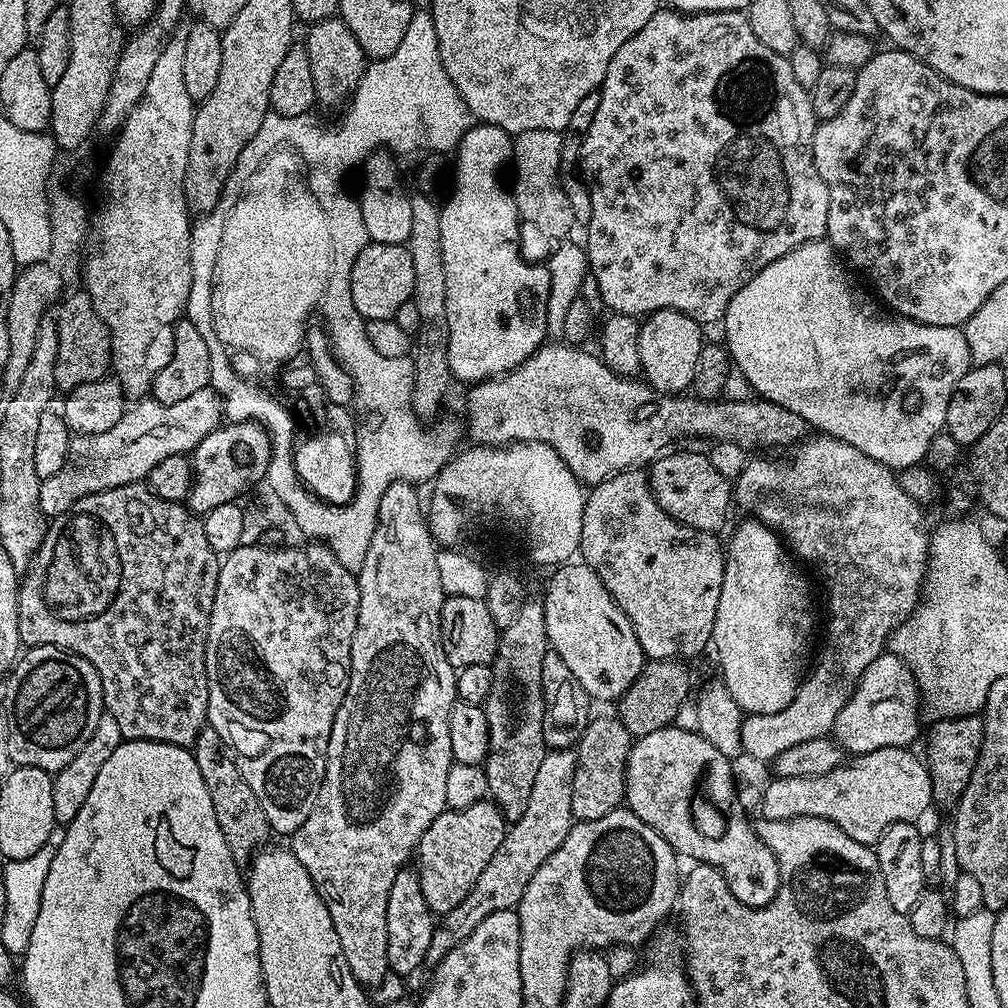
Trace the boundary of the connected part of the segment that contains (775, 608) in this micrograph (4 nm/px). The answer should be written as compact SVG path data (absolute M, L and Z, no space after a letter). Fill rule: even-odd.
M744 518L740 528L733 530L732 541L726 544L722 594L718 598L711 647L716 648L720 659L719 675L744 714L778 714L778 710L790 706L800 686L805 671L800 655L807 650L812 636L812 592L795 563L785 541L755 518Z

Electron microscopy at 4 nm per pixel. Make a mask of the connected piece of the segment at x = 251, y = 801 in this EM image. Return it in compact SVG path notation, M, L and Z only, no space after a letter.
M205 726L190 751L198 762L198 770L202 770L202 782L206 782L206 790L210 790L210 802L214 802L214 818L218 818L218 826L222 826L222 838L226 838L226 846L230 846L230 854L236 863L247 865L269 843L270 829L266 814L262 814L262 806L258 798L254 798L254 790L250 790L246 778L242 778L242 770L238 770L236 758L226 742L222 742L218 730Z

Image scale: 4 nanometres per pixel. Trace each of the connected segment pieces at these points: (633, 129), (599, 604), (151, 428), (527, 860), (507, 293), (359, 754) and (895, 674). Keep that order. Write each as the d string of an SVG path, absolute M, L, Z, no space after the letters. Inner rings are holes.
M667 6L661 7L660 11L654 13L650 18L650 22L646 22L646 26L642 26L642 30L638 30L638 34L634 34L634 38L630 38L630 42L625 42L618 49L618 54L614 54L614 58L610 58L610 66L606 70L606 78L598 91L600 94L598 114L594 114L594 122L590 122L590 130L584 132L584 141L580 147L580 170L585 184L588 185L590 206L592 207L590 210L590 222L586 225L586 232L588 232L588 242L586 241L587 271L594 278L598 278L599 289L602 292L602 301L605 302L609 313L617 312L618 314L644 318L660 308L673 308L682 314L686 314L701 326L707 326L707 324L719 325L724 319L730 298L734 298L734 294L738 294L738 290L742 290L742 286L746 286L746 282L750 282L750 278L754 278L754 274L758 274L766 266L770 266L770 262L782 258L782 254L788 254L790 250L794 250L803 244L809 244L812 240L822 240L827 237L830 194L826 190L826 182L822 182L822 178L814 166L812 143L814 142L818 121L812 109L812 98L809 89L804 88L802 82L798 82L798 78L794 78L787 56L774 54L774 50L770 50L768 47L762 46L762 42L758 42L758 37L755 36L754 30L750 30L750 22L743 11L693 12L685 14Z
M569 562L559 565L553 572L556 573L549 578L548 589L542 593L546 634L551 651L556 652L562 662L566 662L570 674L578 678L582 690L586 690L586 694L593 701L619 701L620 696L630 690L634 678L638 678L646 663L644 651L638 642L638 634L634 634L630 618L617 606L606 586L602 586L602 578L598 578L598 574L594 574L588 564Z
M210 386L190 394L182 402L163 404L141 399L127 409L110 430L102 434L73 435L62 470L40 481L40 511L45 517L60 516L74 502L102 490L143 481L158 462L174 454L191 454L198 442L220 427L225 419L219 394Z
M557 748L545 751L538 775L534 778L534 787L530 789L530 802L526 802L526 811L522 818L511 821L510 827L502 838L502 846L494 850L494 858L486 862L486 870L478 874L478 882L470 886L470 894L454 906L454 910L443 913L439 917L434 934L430 938L430 950L426 950L425 965L439 964L454 946L458 946L474 934L474 929L482 922L482 918L490 918L490 914L498 914L498 910L513 910L520 903L522 894L526 894L526 886L530 886L530 878L538 874L538 866L562 846L566 834L570 834L574 823L570 810L570 790L574 782L576 754L572 748Z
M483 122L473 123L468 129L468 133L460 139L458 147L455 149L456 156L456 185L452 188L452 193L448 196L448 201L443 201L440 210L440 221L442 222L442 262L446 262L446 319L450 321L450 370L457 381L468 380L467 382L479 382L481 380L491 380L504 375L512 368L517 368L526 358L535 354L541 344L545 343L547 332L547 299L550 298L551 276L547 267L543 263L527 264L520 257L520 228L522 221L516 211L516 198L511 191L500 181L500 175L504 172L504 167L509 167L512 158L513 137L506 131L493 124Z
M395 480L382 494L382 502L378 502L378 518L374 538L370 538L370 550L366 550L366 562L362 562L358 579L360 581L360 609L358 622L354 630L352 643L352 669L350 682L346 690L346 698L342 698L342 706L338 706L338 714L334 718L334 726L330 730L328 743L328 761L324 771L324 781L320 784L320 792L316 796L316 804L310 810L310 818L302 822L297 832L290 837L292 853L306 866L306 874L314 882L318 894L326 902L330 910L330 918L334 922L334 930L338 930L338 942L342 942L342 954L346 954L346 962L354 974L354 978L362 986L378 986L390 969L386 958L386 902L390 898L390 886L394 886L394 878L400 869L413 859L416 845L422 834L448 808L446 802L446 774L450 774L450 766L454 762L450 750L450 710L456 703L457 669L446 658L444 647L440 641L440 611L446 599L442 590L442 582L438 579L438 545L432 539L428 529L428 517L425 505L420 505L417 485L411 480Z
M885 650L877 660L870 662L870 666L866 666L854 694L846 702L846 706L838 710L831 735L845 753L857 756L883 748L908 748L920 732L920 716L922 717L920 688L916 685L914 674L891 650Z

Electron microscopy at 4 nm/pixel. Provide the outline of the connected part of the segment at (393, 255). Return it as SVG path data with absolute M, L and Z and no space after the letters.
M370 242L364 247L362 254L358 254L358 258L354 258L354 270L350 270L350 294L354 298L354 306L358 310L358 314L364 317L365 321L393 319L398 306L402 306L402 302L412 299L413 290L414 262L405 245Z

